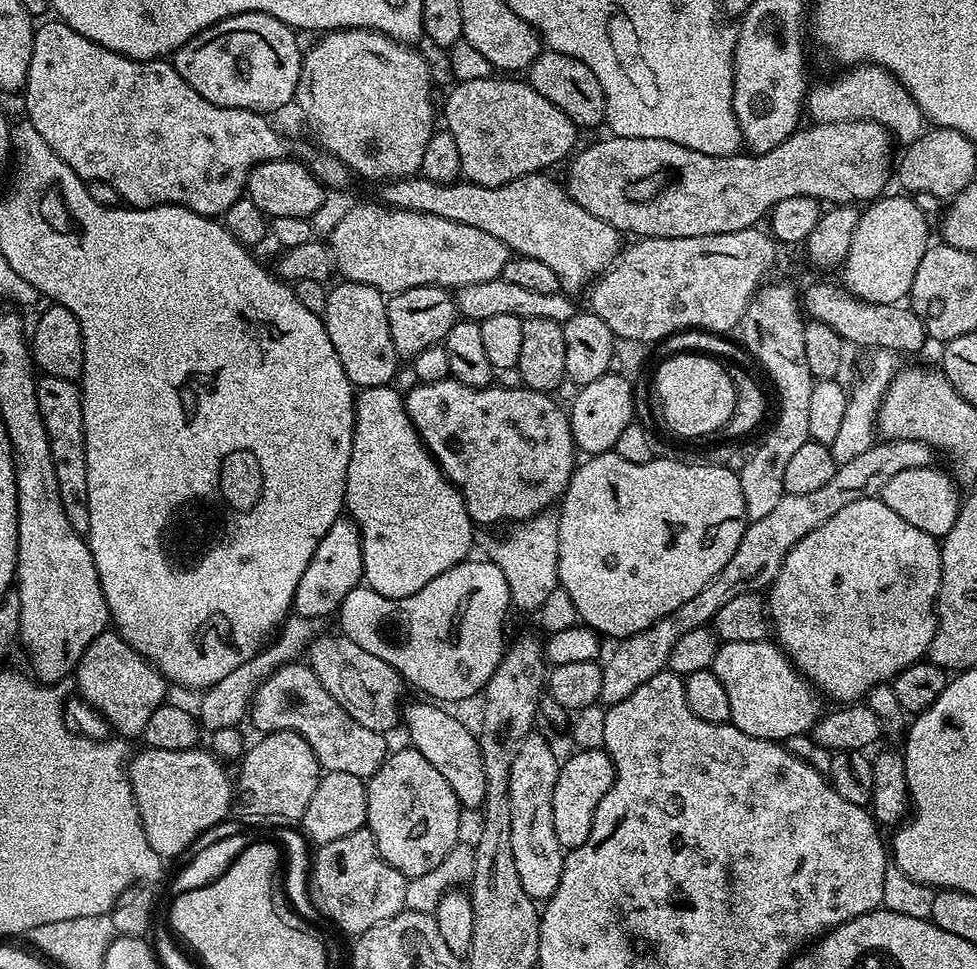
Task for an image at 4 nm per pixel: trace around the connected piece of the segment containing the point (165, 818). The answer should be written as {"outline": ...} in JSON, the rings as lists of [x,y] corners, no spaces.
{"outline":[[[200,746],[190,750],[141,749],[126,767],[146,842],[161,858],[180,856],[203,832],[222,823],[228,808],[230,812],[234,804],[233,777],[230,772],[228,776],[219,758]]]}

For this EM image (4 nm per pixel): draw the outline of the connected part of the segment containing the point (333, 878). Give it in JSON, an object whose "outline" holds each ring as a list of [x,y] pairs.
{"outline":[[[365,826],[354,830],[354,834],[346,834],[346,838],[326,842],[315,849],[308,888],[313,905],[323,919],[355,938],[405,911],[408,881],[409,877],[394,870],[378,854],[374,834]]]}

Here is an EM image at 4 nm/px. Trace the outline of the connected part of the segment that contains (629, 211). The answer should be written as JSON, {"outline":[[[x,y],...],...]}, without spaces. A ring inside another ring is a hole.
{"outline":[[[843,120],[837,124],[813,123],[811,127],[801,127],[790,138],[786,138],[786,142],[774,146],[774,150],[761,156],[711,156],[686,146],[678,146],[678,142],[670,142],[666,138],[622,138],[609,135],[608,140],[600,140],[589,148],[581,147],[571,157],[567,165],[566,187],[570,198],[578,202],[582,210],[590,210],[594,218],[602,218],[602,222],[614,226],[621,234],[633,232],[636,238],[730,234],[734,230],[746,230],[759,225],[782,198],[813,196],[821,202],[829,200],[827,203],[835,206],[860,202],[856,200],[871,202],[885,191],[883,188],[888,184],[888,175],[894,172],[894,140],[882,125],[869,120]]]}

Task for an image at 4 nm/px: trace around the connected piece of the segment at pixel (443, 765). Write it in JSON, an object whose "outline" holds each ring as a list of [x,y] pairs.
{"outline":[[[424,702],[428,704],[408,704],[402,708],[402,724],[408,727],[407,743],[422,754],[450,782],[450,790],[458,798],[461,809],[479,809],[484,802],[486,790],[486,770],[482,766],[482,750],[475,731],[472,732],[456,716],[447,712],[447,707],[436,702]]]}

